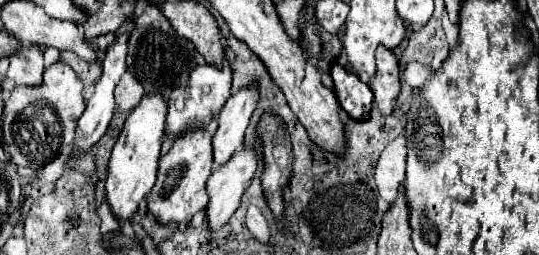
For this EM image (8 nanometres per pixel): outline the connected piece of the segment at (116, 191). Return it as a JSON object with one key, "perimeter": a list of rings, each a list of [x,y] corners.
{"perimeter":[[[159,94],[143,98],[143,102],[127,116],[119,140],[113,146],[109,168],[107,168],[109,174],[105,180],[105,190],[107,190],[107,202],[111,206],[111,212],[121,222],[131,220],[141,200],[147,198],[147,194],[155,186],[161,138],[165,128],[165,114],[167,114],[167,102]]]}

